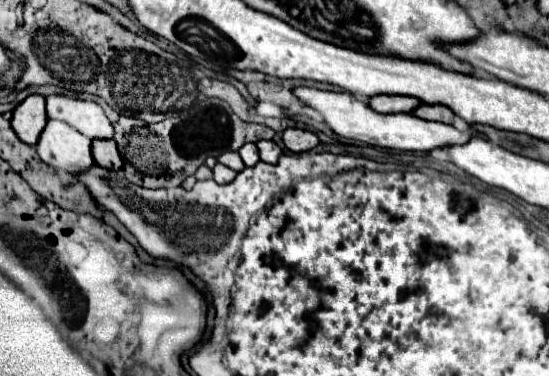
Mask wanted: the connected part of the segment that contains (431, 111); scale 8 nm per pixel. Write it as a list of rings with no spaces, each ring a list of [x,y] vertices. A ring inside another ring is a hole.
[[[422,103],[418,109],[414,109],[414,115],[426,121],[440,121],[440,123],[452,123],[454,111],[444,107],[444,105],[428,105]]]

